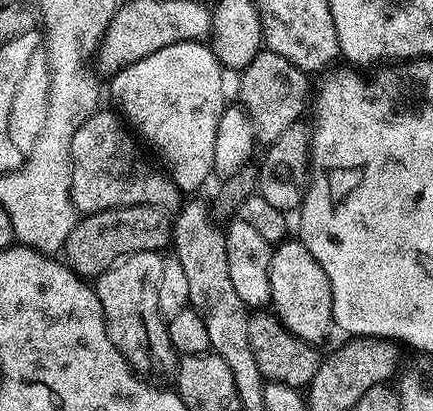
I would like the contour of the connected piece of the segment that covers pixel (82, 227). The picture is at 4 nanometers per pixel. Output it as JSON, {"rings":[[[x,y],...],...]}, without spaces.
{"rings":[[[140,204],[82,215],[65,243],[64,263],[82,278],[96,278],[125,256],[168,249],[173,239],[173,220],[169,214],[153,204]]]}

